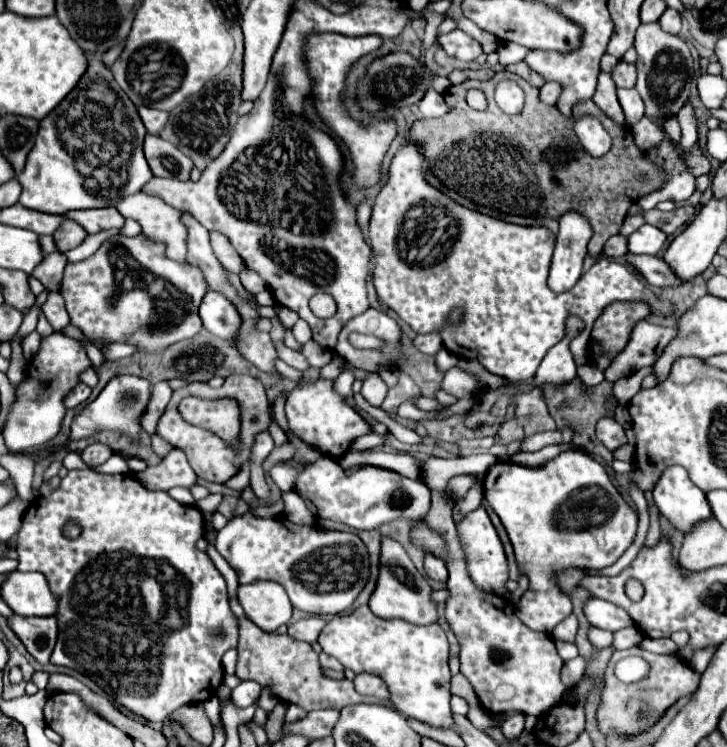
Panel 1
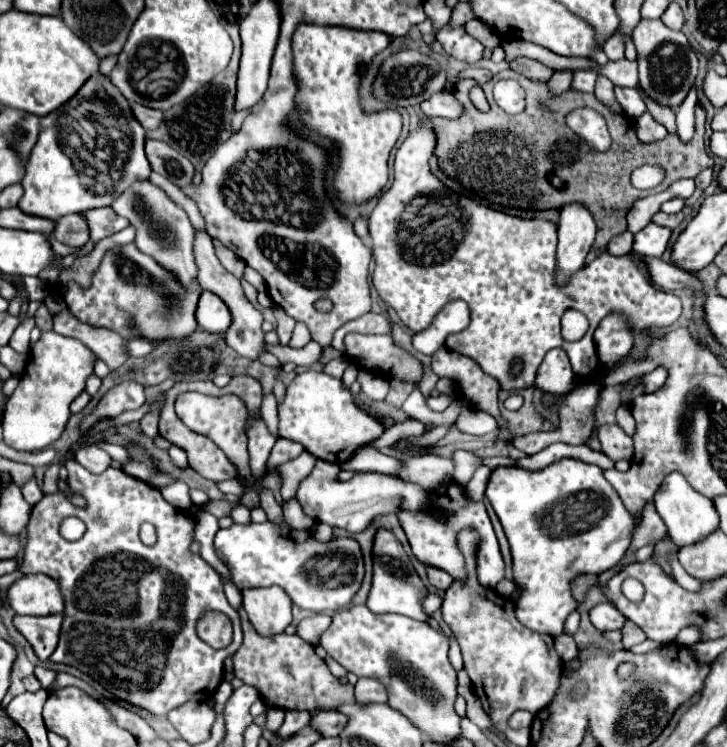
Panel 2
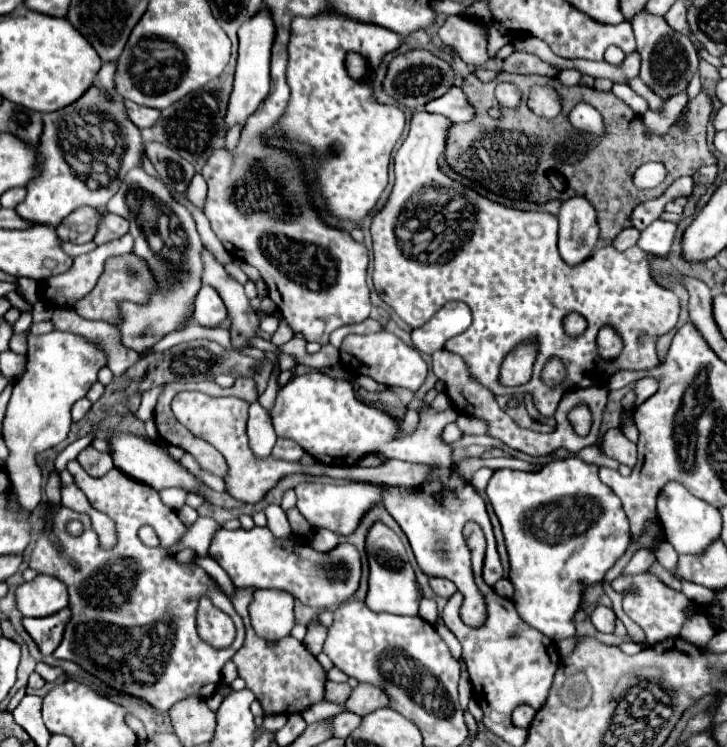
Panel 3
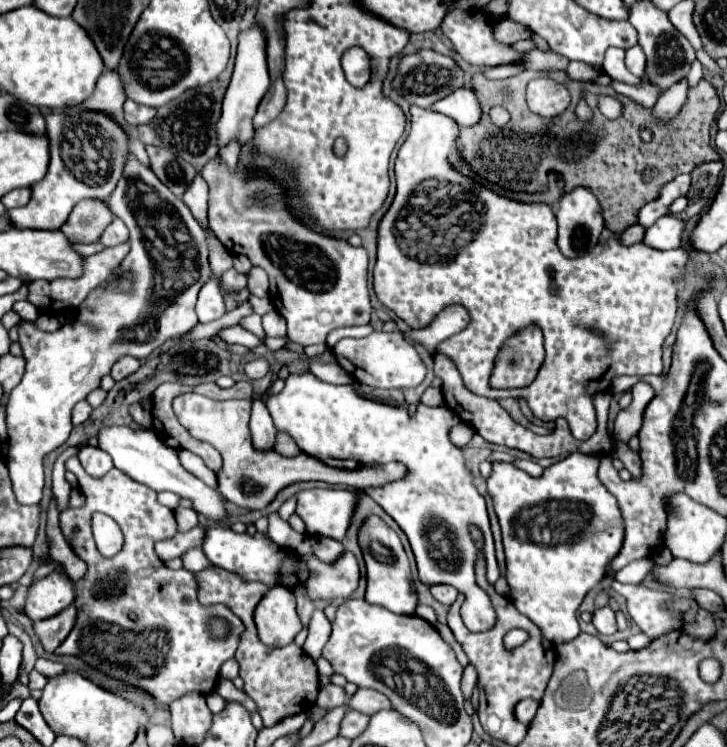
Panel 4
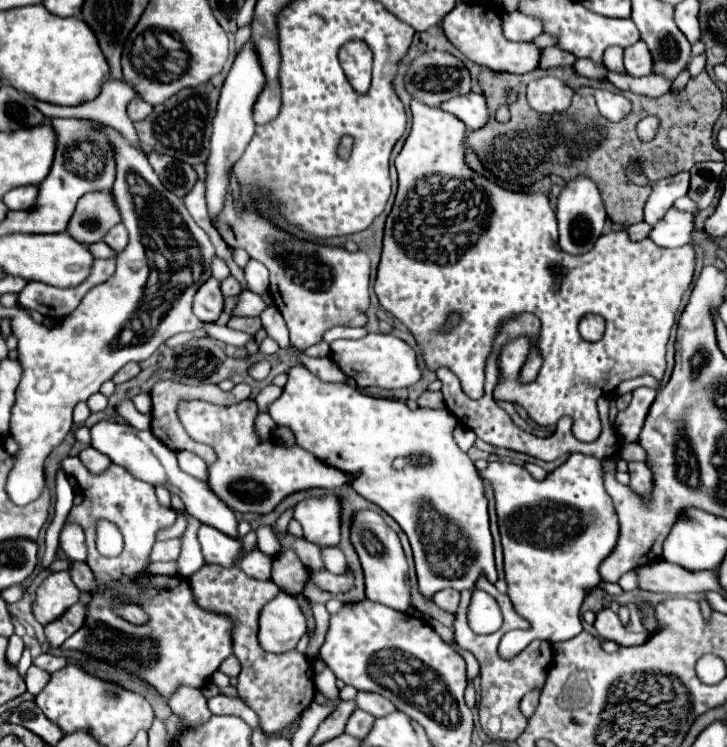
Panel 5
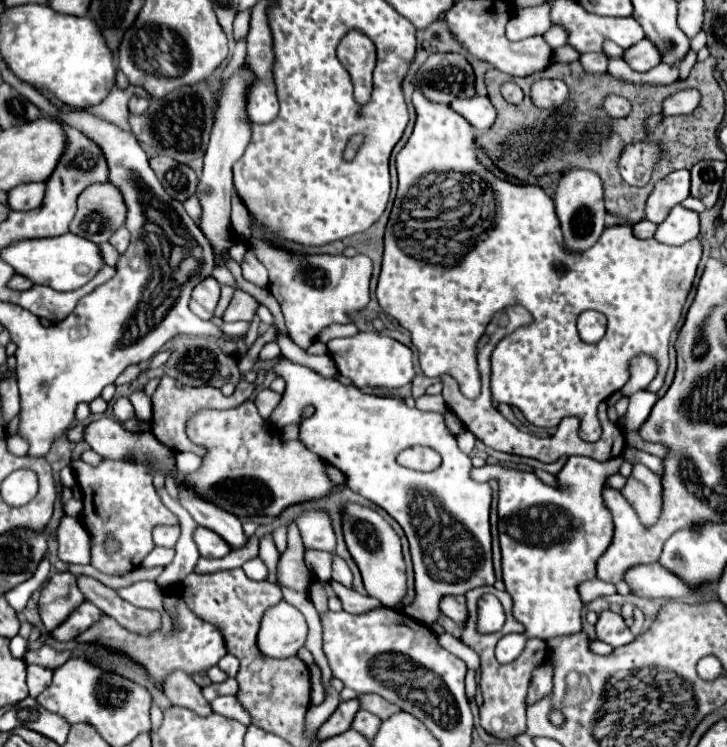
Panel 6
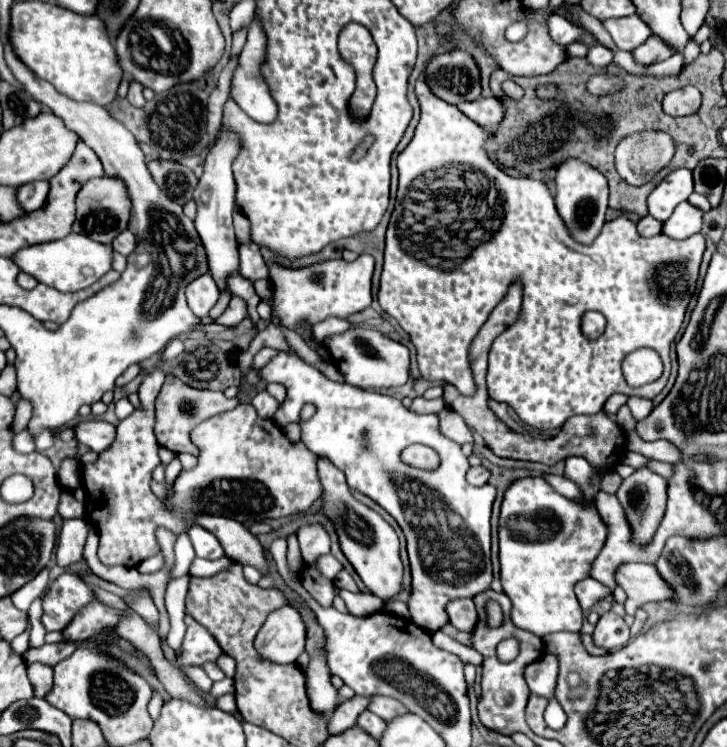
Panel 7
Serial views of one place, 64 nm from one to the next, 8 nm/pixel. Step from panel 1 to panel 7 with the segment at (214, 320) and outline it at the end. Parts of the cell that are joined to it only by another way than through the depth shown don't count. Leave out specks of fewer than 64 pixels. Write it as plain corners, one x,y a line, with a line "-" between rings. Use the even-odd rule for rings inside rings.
204,274
198,280
194,280
186,290
188,306
200,318
208,316
210,308
218,300
218,296
220,296
220,288
218,288
218,284
214,282
214,278
210,274

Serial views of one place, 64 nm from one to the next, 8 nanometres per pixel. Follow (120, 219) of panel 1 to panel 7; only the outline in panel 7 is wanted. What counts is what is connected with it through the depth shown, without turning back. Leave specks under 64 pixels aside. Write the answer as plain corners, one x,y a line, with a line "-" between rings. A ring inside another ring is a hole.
124,230
112,240
112,248
122,256
128,256
136,248
136,236
130,230

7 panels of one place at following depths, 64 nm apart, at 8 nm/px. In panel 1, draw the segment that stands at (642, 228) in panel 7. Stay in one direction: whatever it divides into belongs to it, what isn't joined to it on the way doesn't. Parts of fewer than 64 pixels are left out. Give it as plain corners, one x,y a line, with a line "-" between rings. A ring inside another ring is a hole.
616,234
616,236
612,236
604,244
604,256
608,256
608,258
622,258
626,252
628,252
628,248
626,248
626,236

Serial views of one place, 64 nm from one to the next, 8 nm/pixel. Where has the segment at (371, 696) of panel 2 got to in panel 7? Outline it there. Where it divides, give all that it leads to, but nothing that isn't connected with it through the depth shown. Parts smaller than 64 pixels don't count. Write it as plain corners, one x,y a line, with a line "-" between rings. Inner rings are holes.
372,696
370,698
370,704
368,704
368,710
374,712
376,716
380,716
382,720
392,720
394,716
400,716
408,710
404,710
404,706
400,702
396,702
394,698
384,698
384,696

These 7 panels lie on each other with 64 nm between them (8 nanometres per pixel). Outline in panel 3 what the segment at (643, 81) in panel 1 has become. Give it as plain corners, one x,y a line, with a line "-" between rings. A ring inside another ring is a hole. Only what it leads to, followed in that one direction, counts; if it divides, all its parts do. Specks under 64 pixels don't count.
644,10
640,14
636,14
636,18
632,20
632,30
636,36
638,54
642,58
640,78
644,80
644,84
652,92
656,92
662,100
668,100
676,94
686,92
688,82
692,80
694,72
698,70
698,52
696,52
694,44
690,42
690,38
672,30
664,22
662,16
652,16

